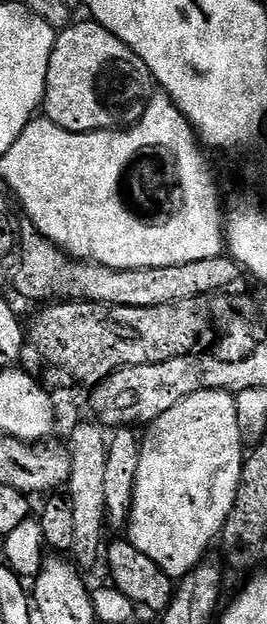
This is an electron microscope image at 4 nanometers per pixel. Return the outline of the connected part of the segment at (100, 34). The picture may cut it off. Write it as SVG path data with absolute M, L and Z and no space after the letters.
M94 20L76 21L55 35L43 93L42 113L69 132L130 128L141 120L153 97L153 79L145 60L113 32Z

